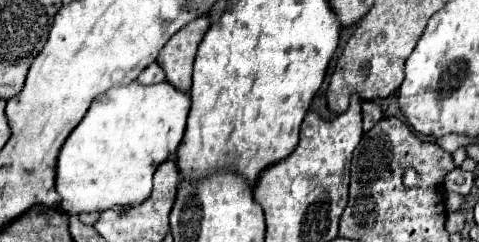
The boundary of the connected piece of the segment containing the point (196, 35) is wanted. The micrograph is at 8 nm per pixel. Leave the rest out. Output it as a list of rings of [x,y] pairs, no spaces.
[[[207,16],[193,20],[191,24],[183,26],[177,34],[173,34],[157,56],[157,64],[163,68],[167,82],[181,92],[191,90],[193,60],[207,28],[209,28]]]

